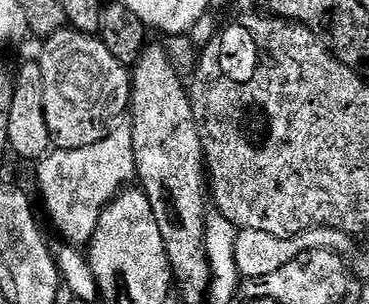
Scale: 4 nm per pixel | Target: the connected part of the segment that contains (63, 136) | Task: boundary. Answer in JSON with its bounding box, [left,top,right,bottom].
[38,28,132,151]

